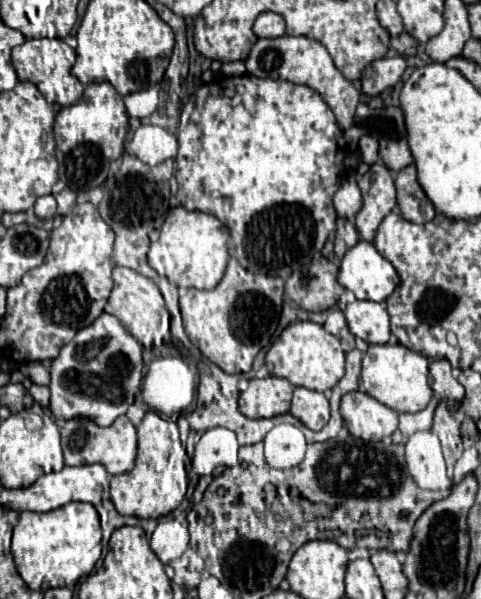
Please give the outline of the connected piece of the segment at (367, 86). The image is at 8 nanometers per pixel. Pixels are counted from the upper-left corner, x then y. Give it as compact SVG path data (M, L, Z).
M402 56L380 58L368 64L362 70L362 94L376 96L382 94L388 86L394 86L406 70L406 62Z

